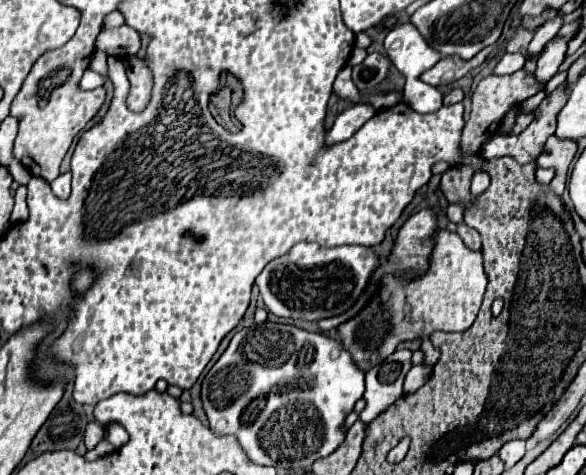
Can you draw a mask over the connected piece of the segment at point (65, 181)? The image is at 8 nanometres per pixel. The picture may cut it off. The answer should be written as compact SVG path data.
M67 171L67 173L61 173L61 175L51 183L51 189L53 189L53 193L55 193L57 197L67 199L69 193L71 193L71 173L69 173L69 171Z

